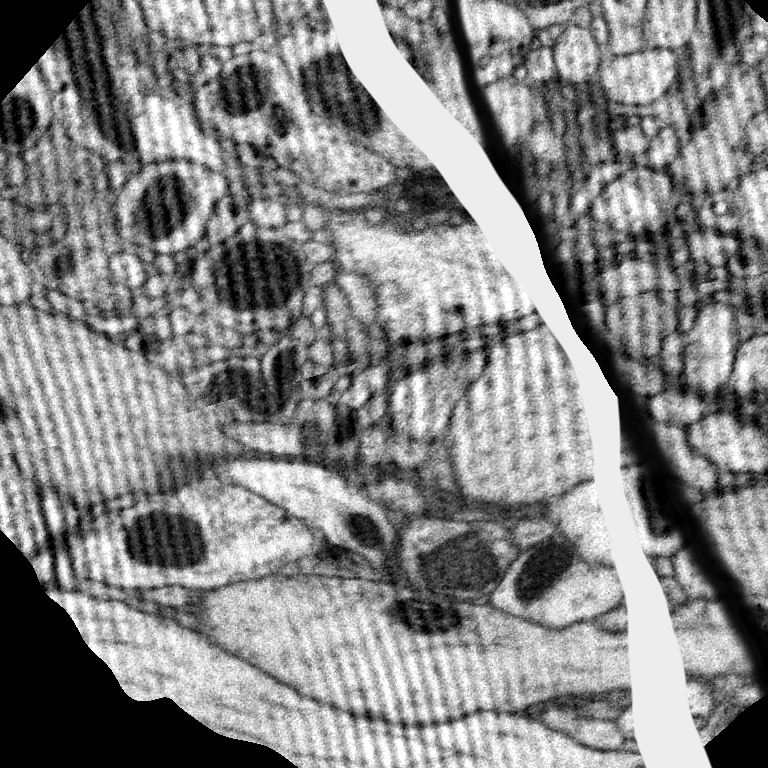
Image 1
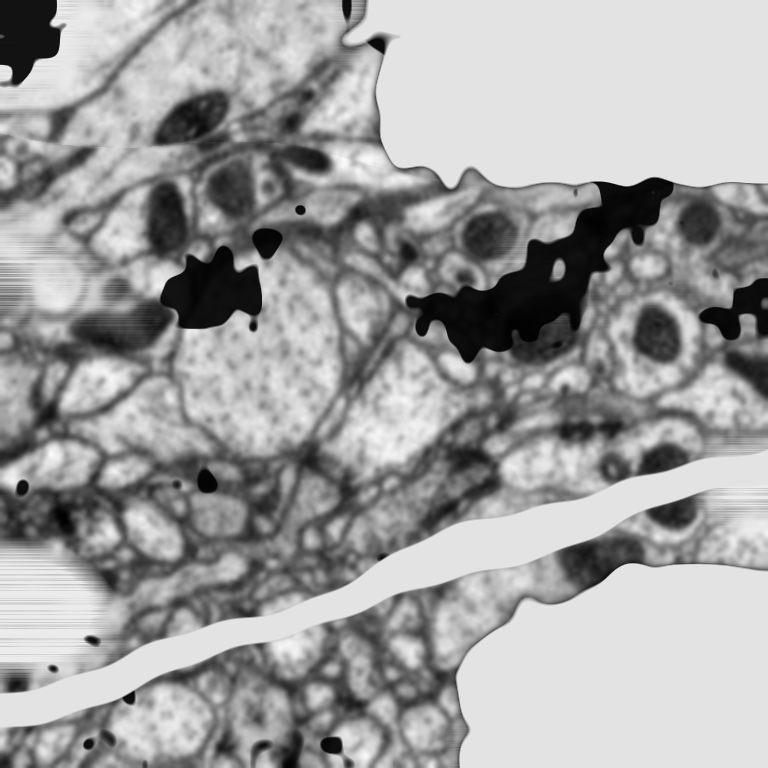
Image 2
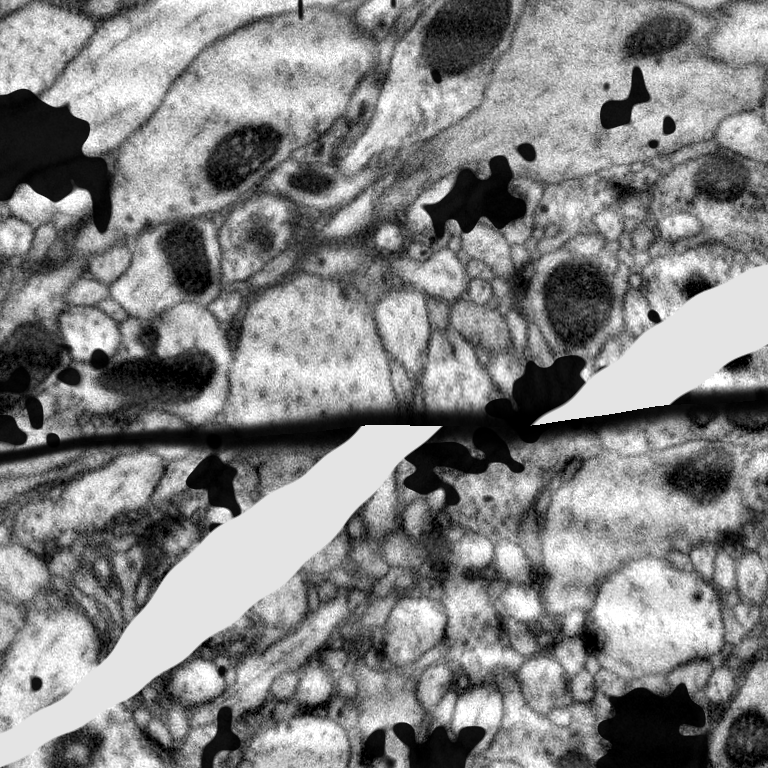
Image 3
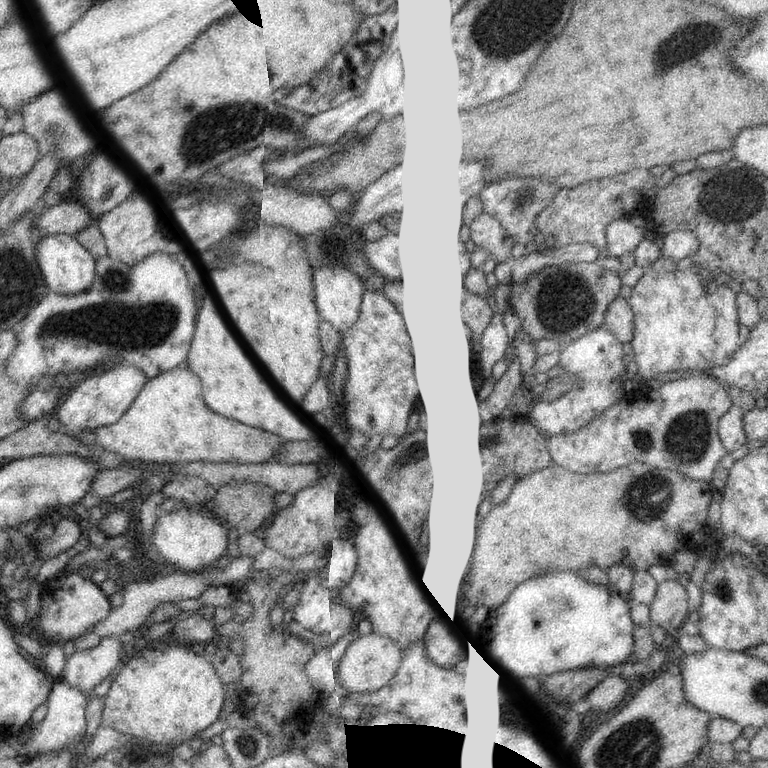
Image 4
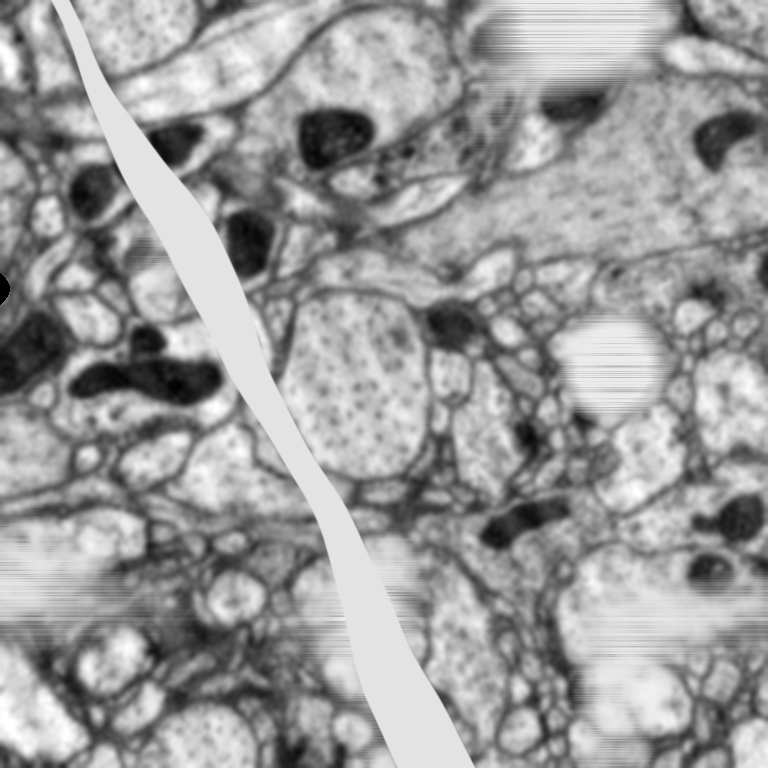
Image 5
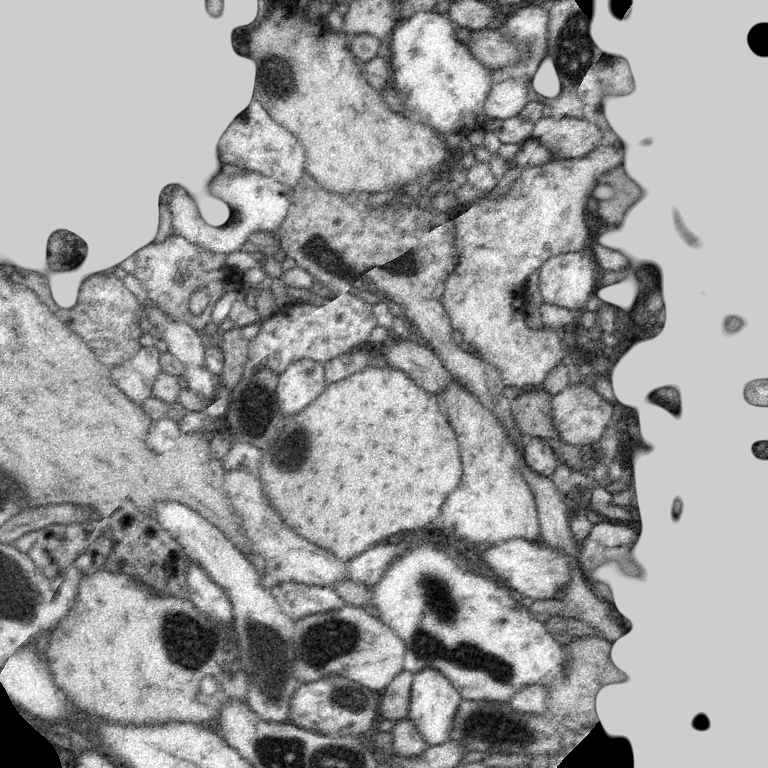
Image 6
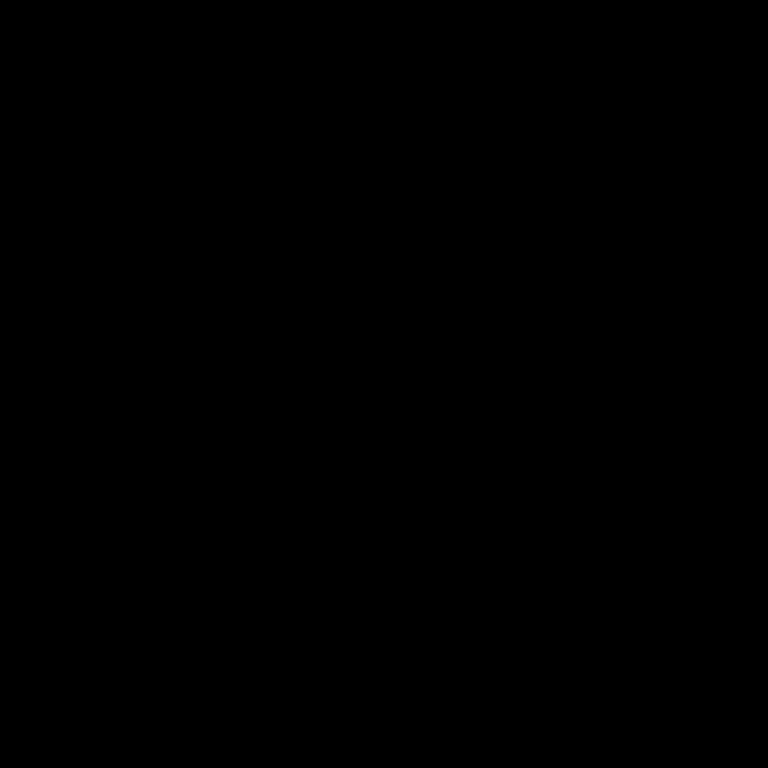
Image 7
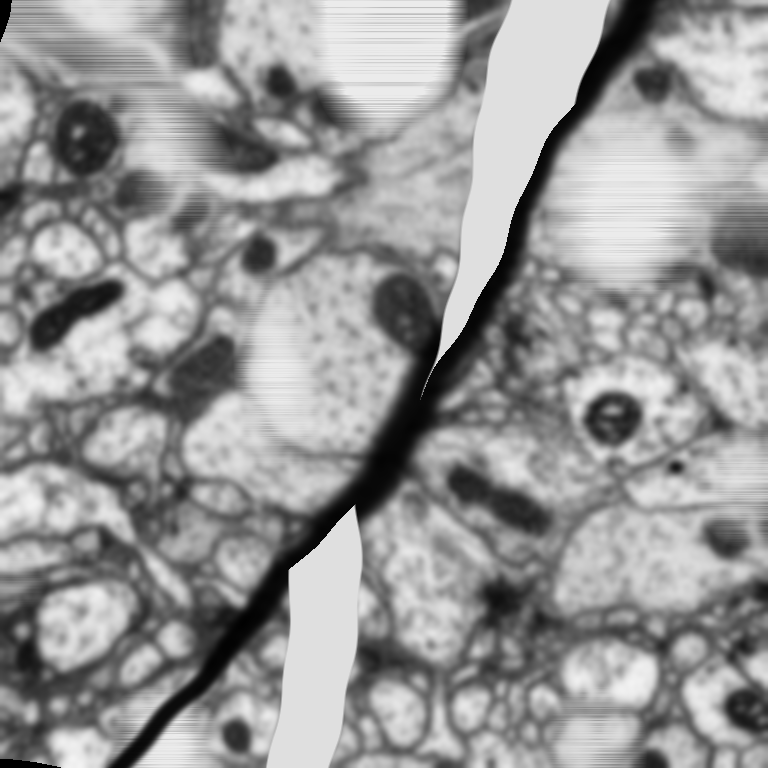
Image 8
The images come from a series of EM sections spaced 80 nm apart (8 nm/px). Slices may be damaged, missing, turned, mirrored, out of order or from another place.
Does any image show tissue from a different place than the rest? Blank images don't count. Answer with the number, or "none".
none

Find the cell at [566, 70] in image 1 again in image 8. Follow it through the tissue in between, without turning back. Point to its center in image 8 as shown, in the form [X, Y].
[468, 710]

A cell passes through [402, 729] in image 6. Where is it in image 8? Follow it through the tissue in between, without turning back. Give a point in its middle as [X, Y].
[43, 210]

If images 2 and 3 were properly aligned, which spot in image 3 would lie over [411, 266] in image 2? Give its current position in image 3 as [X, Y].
[436, 252]

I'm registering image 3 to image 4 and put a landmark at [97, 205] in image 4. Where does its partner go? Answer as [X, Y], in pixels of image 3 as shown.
[99, 274]

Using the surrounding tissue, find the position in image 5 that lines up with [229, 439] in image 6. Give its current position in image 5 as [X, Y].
[450, 293]

